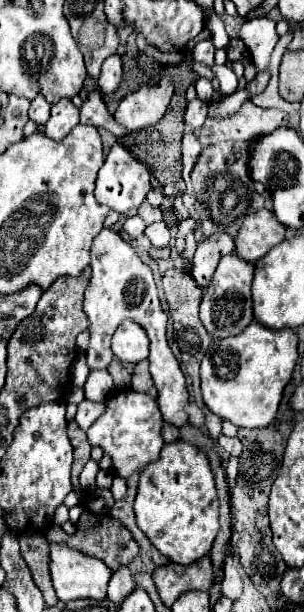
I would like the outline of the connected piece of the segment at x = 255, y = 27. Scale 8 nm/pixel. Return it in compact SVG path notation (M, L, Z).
M253 17L241 25L237 39L241 39L245 47L251 51L251 59L257 67L257 73L261 73L265 69L265 61L271 59L271 53L279 35L275 31L273 19Z

